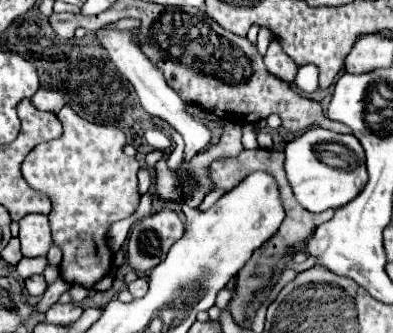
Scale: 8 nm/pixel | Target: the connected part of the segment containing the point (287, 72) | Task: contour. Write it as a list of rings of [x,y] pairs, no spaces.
[[[271,40],[267,54],[265,54],[265,66],[271,74],[283,78],[285,82],[293,82],[297,74],[297,64],[283,52],[281,44],[277,40]]]

